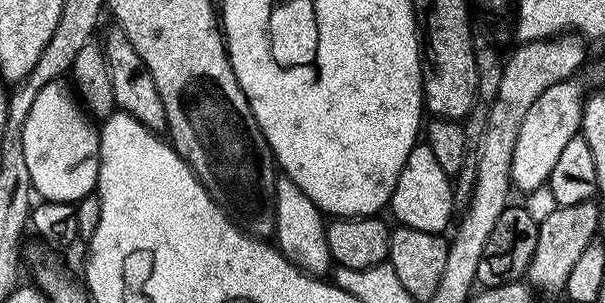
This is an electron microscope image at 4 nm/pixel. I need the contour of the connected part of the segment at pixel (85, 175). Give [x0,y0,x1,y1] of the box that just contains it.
[22,81,100,204]

